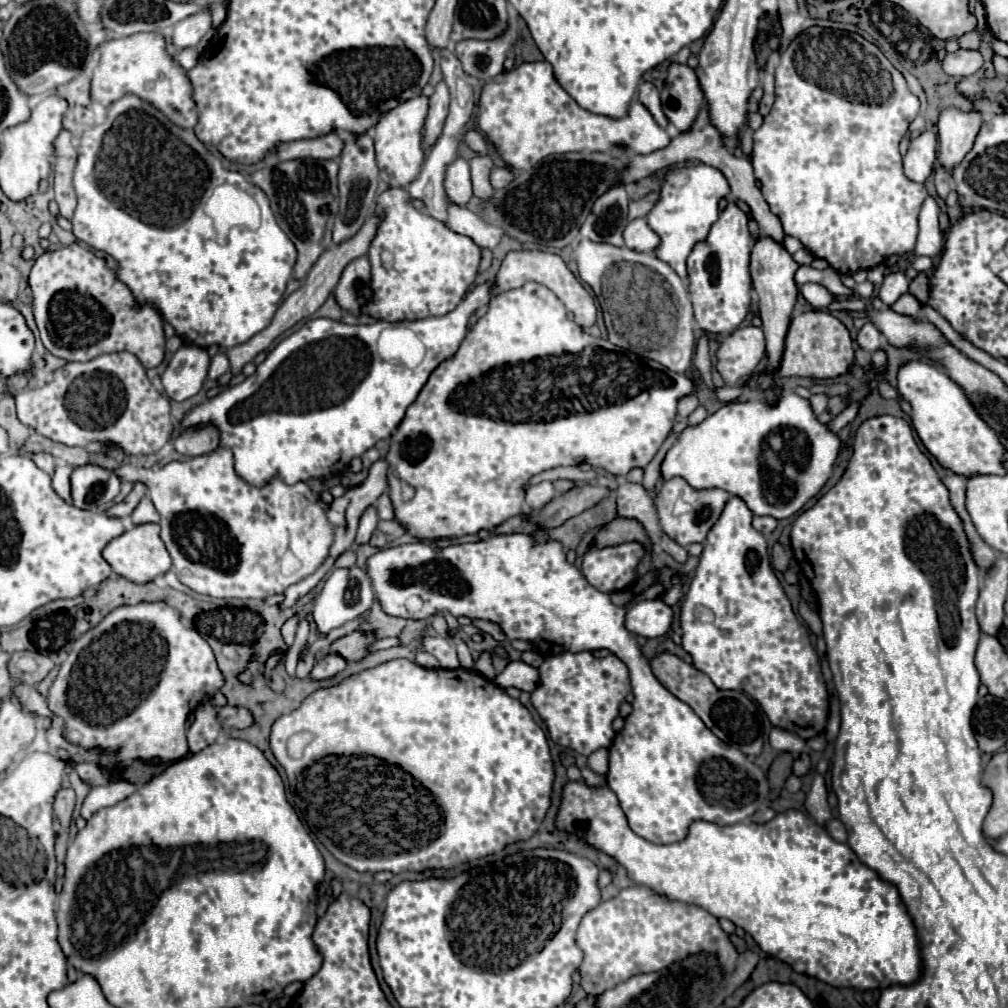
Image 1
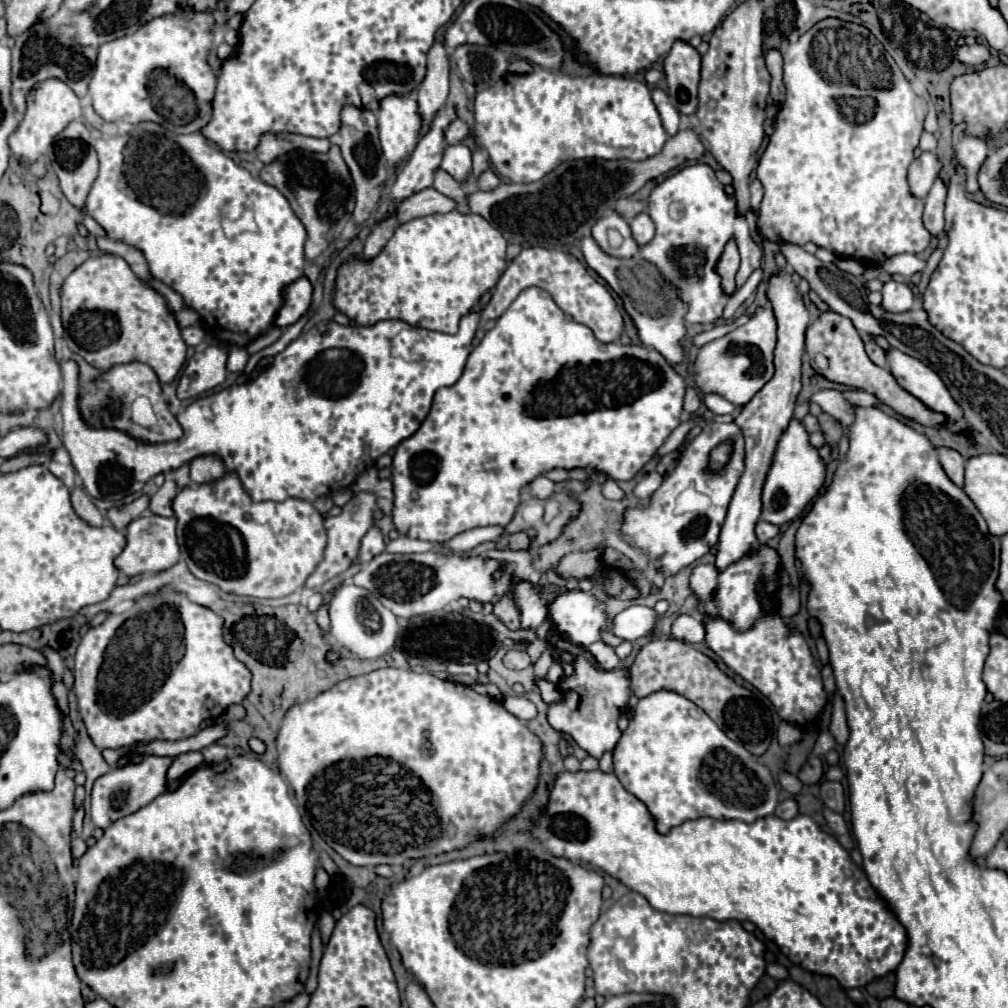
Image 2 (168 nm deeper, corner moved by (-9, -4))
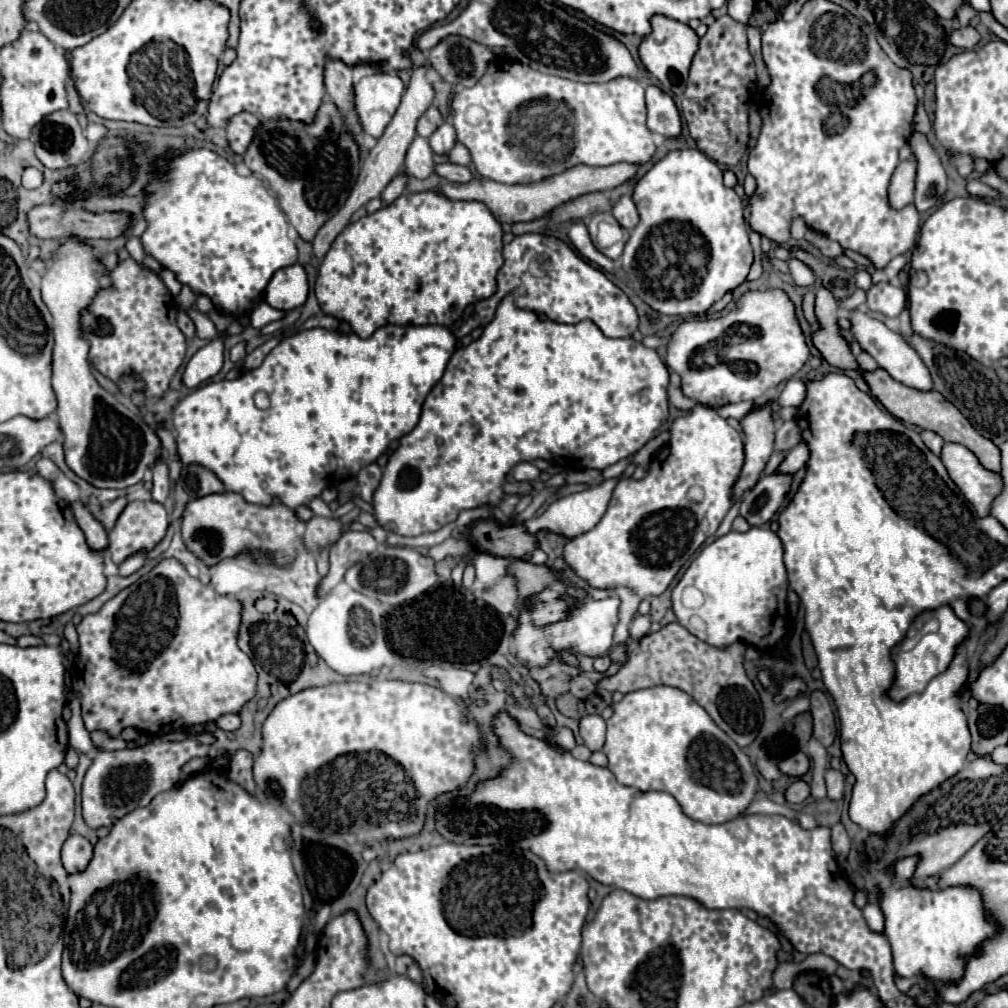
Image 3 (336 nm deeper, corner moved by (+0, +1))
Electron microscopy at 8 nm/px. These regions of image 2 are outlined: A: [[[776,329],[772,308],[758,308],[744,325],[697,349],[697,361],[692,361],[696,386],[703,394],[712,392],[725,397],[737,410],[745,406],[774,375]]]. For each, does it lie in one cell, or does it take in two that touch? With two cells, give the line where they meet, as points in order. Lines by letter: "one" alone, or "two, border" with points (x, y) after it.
A: one

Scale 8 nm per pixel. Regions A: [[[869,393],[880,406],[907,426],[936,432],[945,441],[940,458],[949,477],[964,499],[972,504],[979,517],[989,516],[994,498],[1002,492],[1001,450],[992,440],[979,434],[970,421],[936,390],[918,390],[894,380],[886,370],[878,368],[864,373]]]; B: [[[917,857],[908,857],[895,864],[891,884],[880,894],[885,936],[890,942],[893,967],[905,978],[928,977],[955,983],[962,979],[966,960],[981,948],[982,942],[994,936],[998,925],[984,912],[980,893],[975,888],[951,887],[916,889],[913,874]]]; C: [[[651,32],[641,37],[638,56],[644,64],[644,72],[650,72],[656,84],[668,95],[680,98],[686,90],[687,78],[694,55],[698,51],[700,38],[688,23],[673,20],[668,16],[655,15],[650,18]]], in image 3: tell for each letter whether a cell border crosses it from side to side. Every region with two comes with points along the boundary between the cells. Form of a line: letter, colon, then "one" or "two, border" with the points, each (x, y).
A: two, border (945, 442), (953, 441), (965, 445), (987, 469), (998, 473)
B: one
C: one

